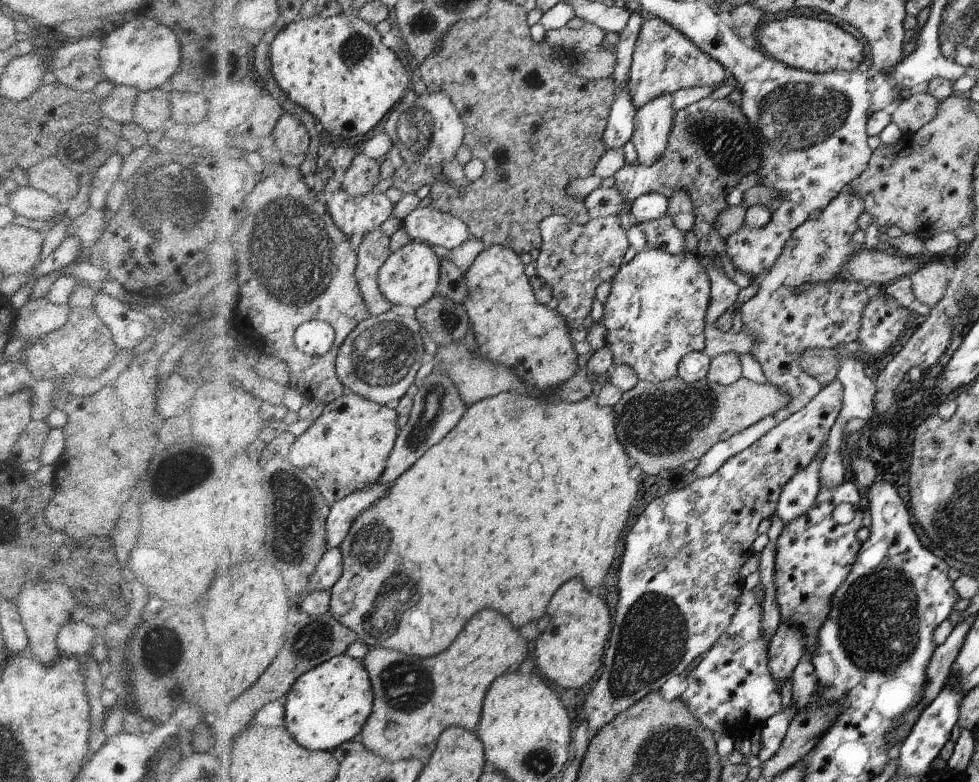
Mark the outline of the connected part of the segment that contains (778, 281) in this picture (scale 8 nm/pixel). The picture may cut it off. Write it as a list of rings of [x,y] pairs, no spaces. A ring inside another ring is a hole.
[[[852,187],[842,190],[841,194],[834,199],[820,214],[817,220],[807,220],[798,227],[790,238],[784,252],[778,258],[775,266],[759,282],[759,290],[755,296],[745,302],[740,310],[740,318],[743,322],[742,337],[755,340],[751,348],[751,354],[762,366],[764,376],[771,385],[774,385],[781,393],[789,396],[787,403],[774,414],[765,416],[764,419],[750,425],[729,439],[716,443],[709,451],[701,456],[700,464],[694,469],[695,477],[707,477],[716,472],[727,460],[739,452],[757,442],[761,436],[782,423],[795,412],[801,411],[806,404],[810,403],[820,393],[820,382],[810,376],[799,363],[798,358],[808,349],[836,349],[839,345],[853,346],[861,334],[863,313],[868,305],[868,294],[842,294],[844,286],[848,284],[844,280],[836,280],[845,274],[845,264],[849,263],[854,256],[856,243],[852,240],[852,234],[858,230],[856,222],[858,216],[865,212],[865,202],[860,193],[856,193]],[[809,285],[807,289],[802,289]]]

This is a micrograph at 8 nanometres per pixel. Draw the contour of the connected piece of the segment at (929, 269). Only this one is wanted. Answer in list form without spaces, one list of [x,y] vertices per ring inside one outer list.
[[[931,262],[911,274],[910,290],[920,304],[926,304],[928,308],[933,309],[946,294],[949,283],[946,268],[949,262]]]

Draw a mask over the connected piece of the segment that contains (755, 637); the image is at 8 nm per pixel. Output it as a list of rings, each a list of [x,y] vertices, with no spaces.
[[[754,590],[742,593],[737,614],[729,628],[691,671],[686,690],[680,696],[703,727],[719,732],[719,736],[725,733],[734,739],[743,735],[749,739],[749,732],[756,724],[764,723],[782,708],[782,685],[770,674],[769,644],[760,636],[763,599],[764,593],[760,599]]]

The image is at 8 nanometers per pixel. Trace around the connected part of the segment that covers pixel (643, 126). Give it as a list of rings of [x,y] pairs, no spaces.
[[[662,95],[655,98],[636,111],[631,141],[634,143],[637,152],[638,164],[653,167],[665,156],[669,146],[674,116],[672,95]]]

